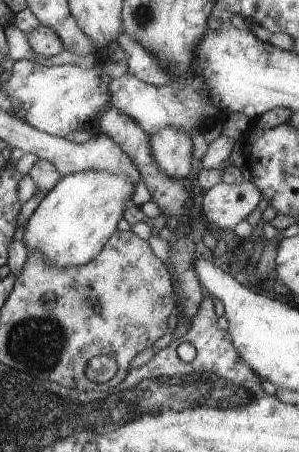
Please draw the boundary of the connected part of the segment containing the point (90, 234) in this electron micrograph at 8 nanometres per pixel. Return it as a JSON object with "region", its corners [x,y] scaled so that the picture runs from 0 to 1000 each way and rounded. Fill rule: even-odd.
{"region":[[[378,378],[254,381],[204,392],[94,485],[74,529],[80,542],[107,562],[127,562],[154,582],[184,584],[197,593],[288,586],[341,555],[348,540],[391,509],[395,489],[411,482],[418,467],[415,451],[428,438],[441,438],[452,409],[435,394]]]}

